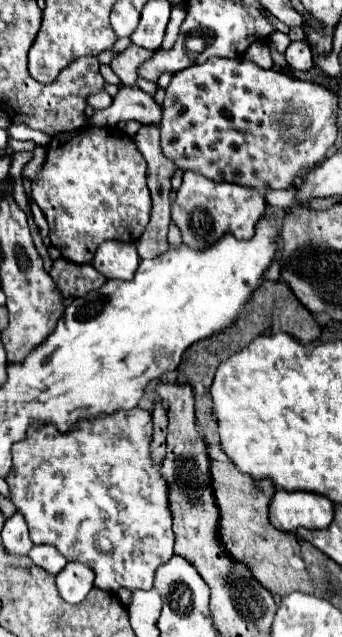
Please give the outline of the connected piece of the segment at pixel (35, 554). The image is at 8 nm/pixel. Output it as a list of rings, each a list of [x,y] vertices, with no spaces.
[[[33,546],[29,558],[49,574],[59,574],[67,564],[67,560],[53,546]]]

